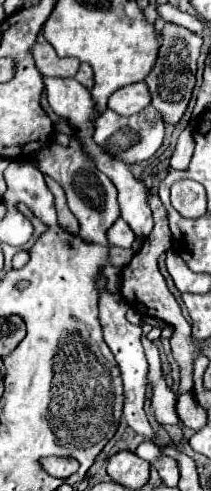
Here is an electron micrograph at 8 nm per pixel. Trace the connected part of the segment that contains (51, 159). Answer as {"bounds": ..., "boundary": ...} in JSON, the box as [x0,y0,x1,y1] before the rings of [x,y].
{"bounds":[32,138,120,244],"boundary":[[[72,138],[70,146],[58,146],[58,148],[46,148],[38,150],[36,154],[32,154],[32,164],[38,166],[38,170],[50,178],[54,178],[66,192],[68,198],[68,206],[72,210],[72,214],[78,218],[80,222],[80,238],[86,242],[96,242],[96,244],[108,244],[106,242],[106,230],[116,222],[116,218],[120,216],[120,208],[116,202],[116,186],[110,182],[110,178],[106,174],[102,174],[100,170],[96,170],[96,166],[92,166],[92,160],[84,154],[84,150],[80,148],[80,140]]]}

